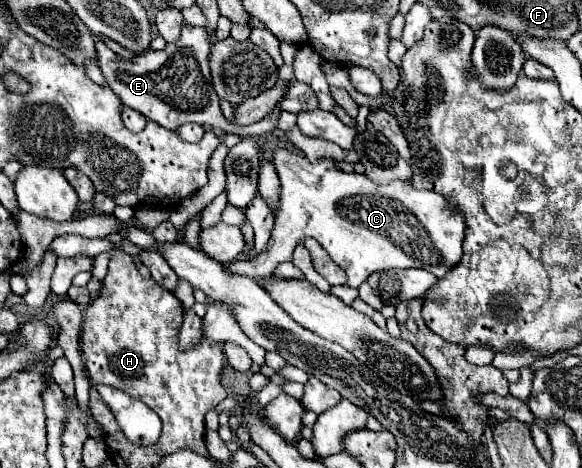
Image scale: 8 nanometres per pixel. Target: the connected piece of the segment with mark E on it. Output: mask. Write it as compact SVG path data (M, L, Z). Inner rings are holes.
M184 22L178 42L168 44L160 52L148 50L142 56L134 56L132 60L122 60L102 40L96 40L96 50L98 66L106 78L106 84L122 100L124 106L138 110L148 120L168 130L176 130L180 124L186 122L196 122L212 130L224 130L228 134L238 130L238 126L232 126L224 118L212 86L212 76L208 68L210 34L206 28L190 26Z

